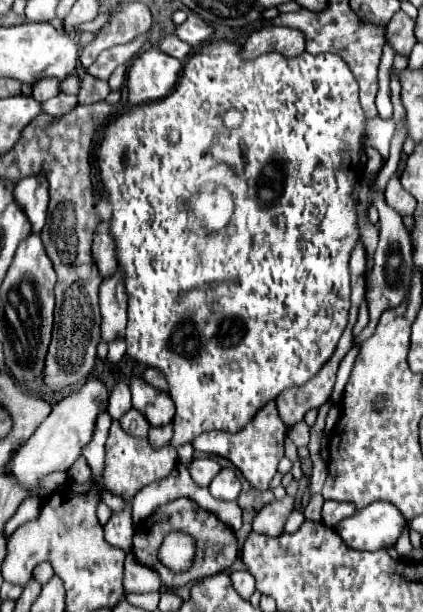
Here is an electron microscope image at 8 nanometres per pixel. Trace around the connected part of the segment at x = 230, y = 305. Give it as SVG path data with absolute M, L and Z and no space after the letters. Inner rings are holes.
M226 41L204 45L186 61L190 67L184 65L180 83L170 95L156 103L132 107L124 115L110 121L98 147L100 177L114 209L110 233L116 239L118 265L126 273L130 321L126 325L126 353L138 363L160 369L168 379L170 397L176 403L174 437L170 441L172 447L180 447L212 429L222 429L228 433L240 431L266 401L276 399L284 389L304 385L308 379L312 379L334 353L336 343L348 323L348 259L358 241L356 211L350 191L358 181L358 171L362 171L360 157L364 129L364 113L358 101L356 79L352 77L348 65L336 55L302 53L294 59L284 59L278 53L268 53L252 61L242 61L238 57L238 51L238 45ZM228 109L238 109L244 115L240 127L230 129L224 125L222 115Z

